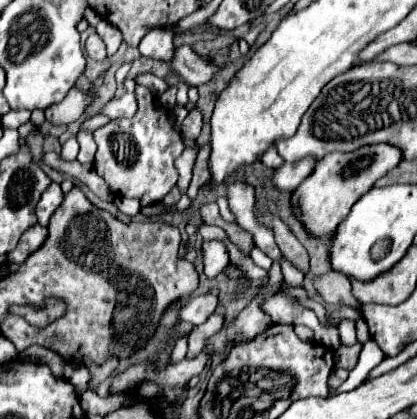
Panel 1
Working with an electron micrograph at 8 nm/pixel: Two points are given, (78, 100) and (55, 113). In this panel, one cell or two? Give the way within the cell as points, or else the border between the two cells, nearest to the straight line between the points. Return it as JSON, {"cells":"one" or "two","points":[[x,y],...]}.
{"cells":"one","points":[[66,112]]}

